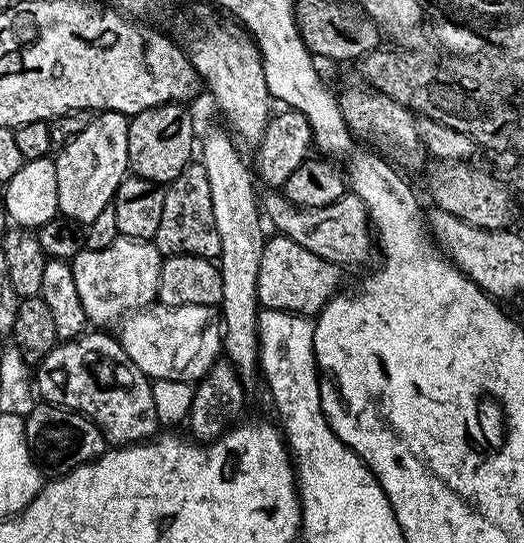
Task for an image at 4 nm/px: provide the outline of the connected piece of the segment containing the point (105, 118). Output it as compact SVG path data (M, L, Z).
M102 111L88 123L84 131L70 137L53 158L56 167L58 212L69 221L90 226L114 200L118 184L128 175L128 127L125 113Z

